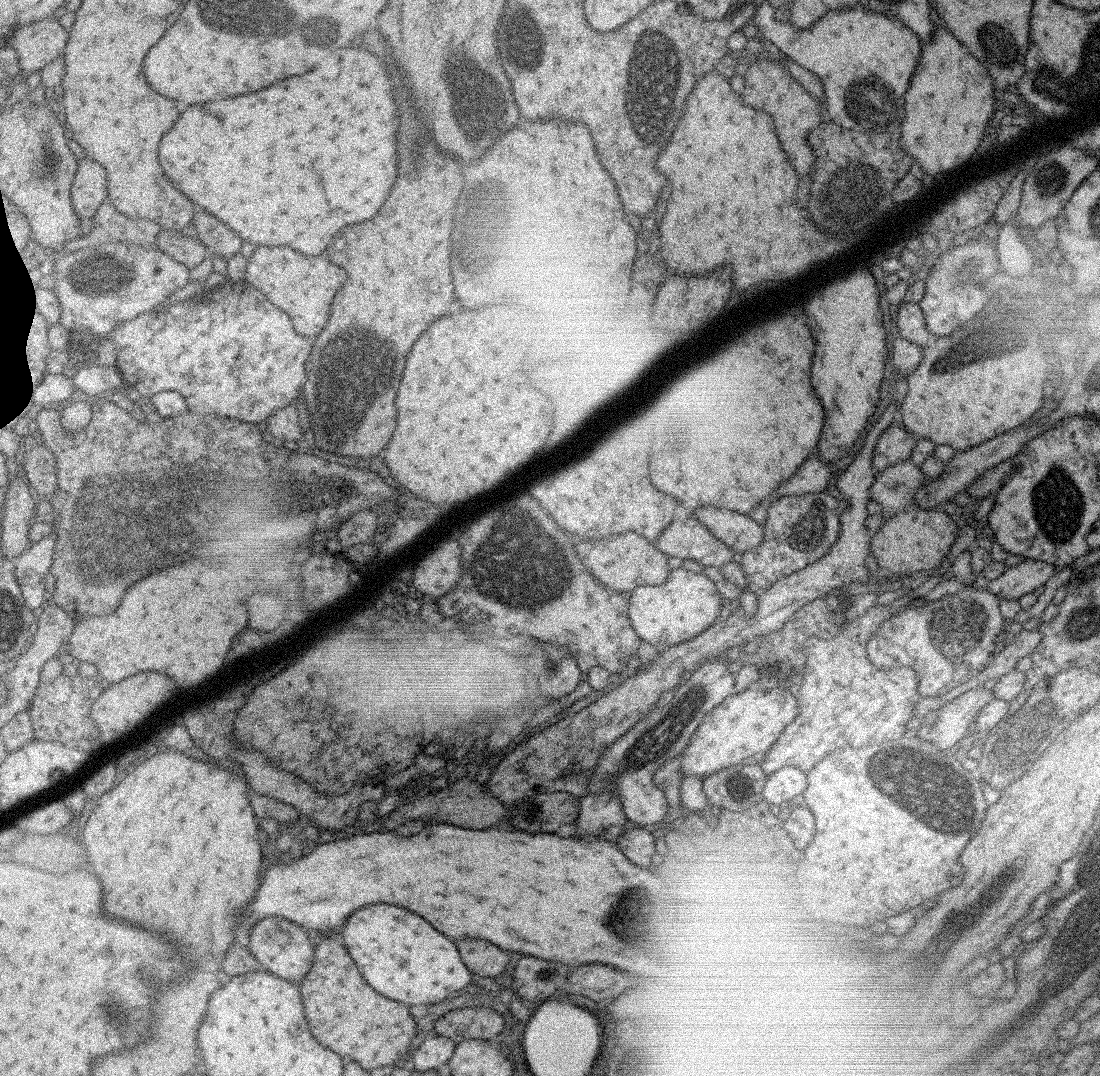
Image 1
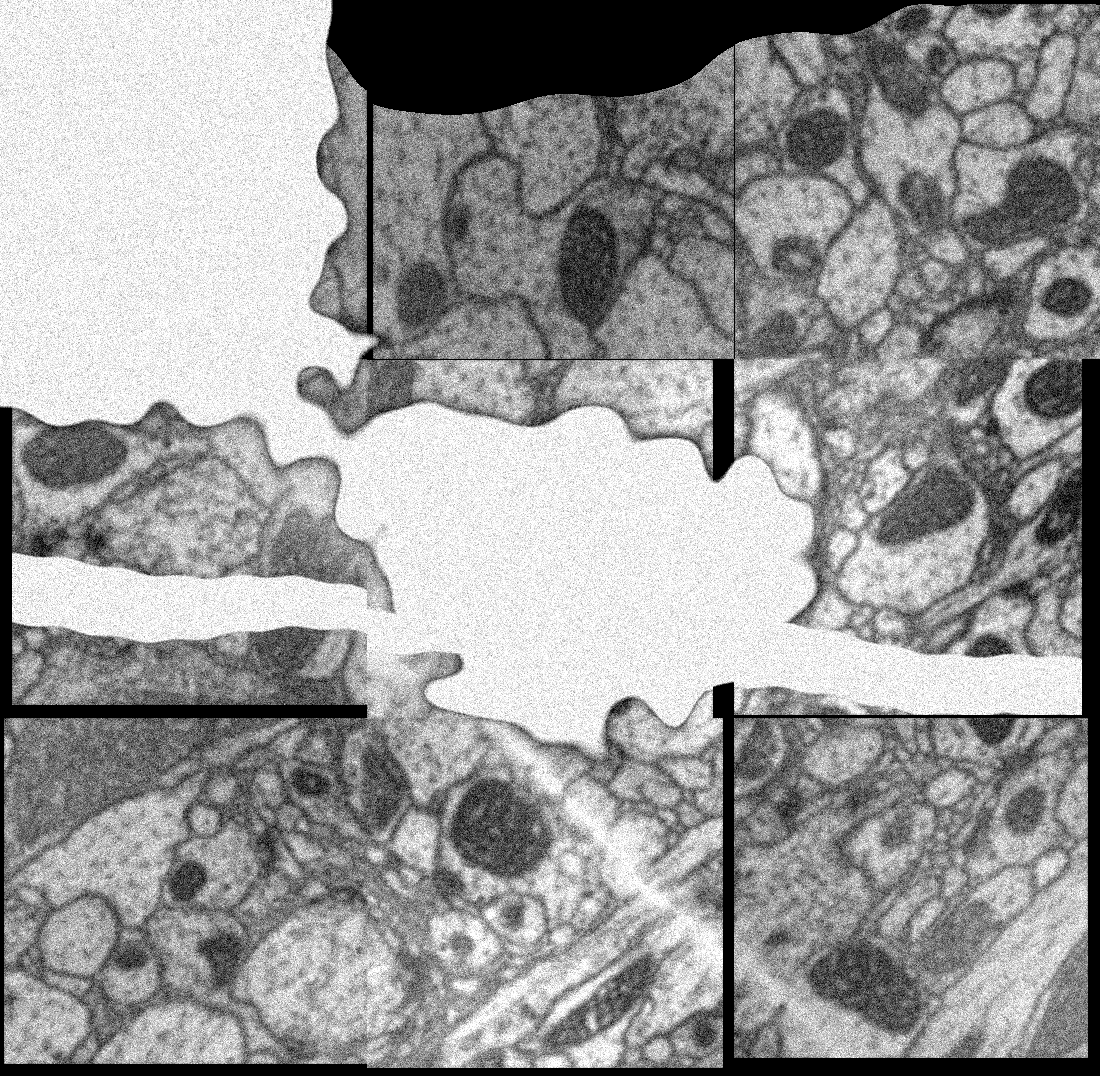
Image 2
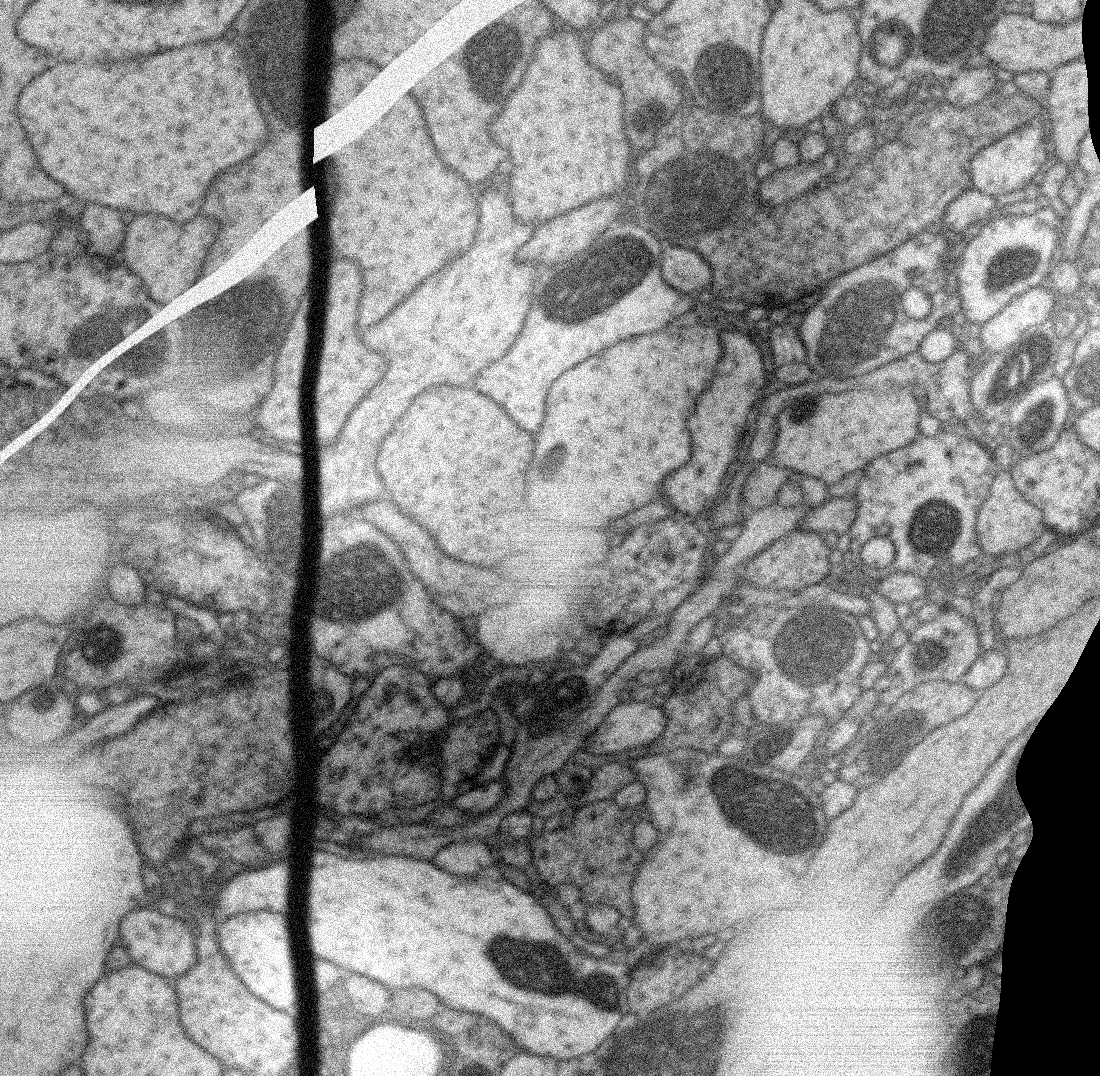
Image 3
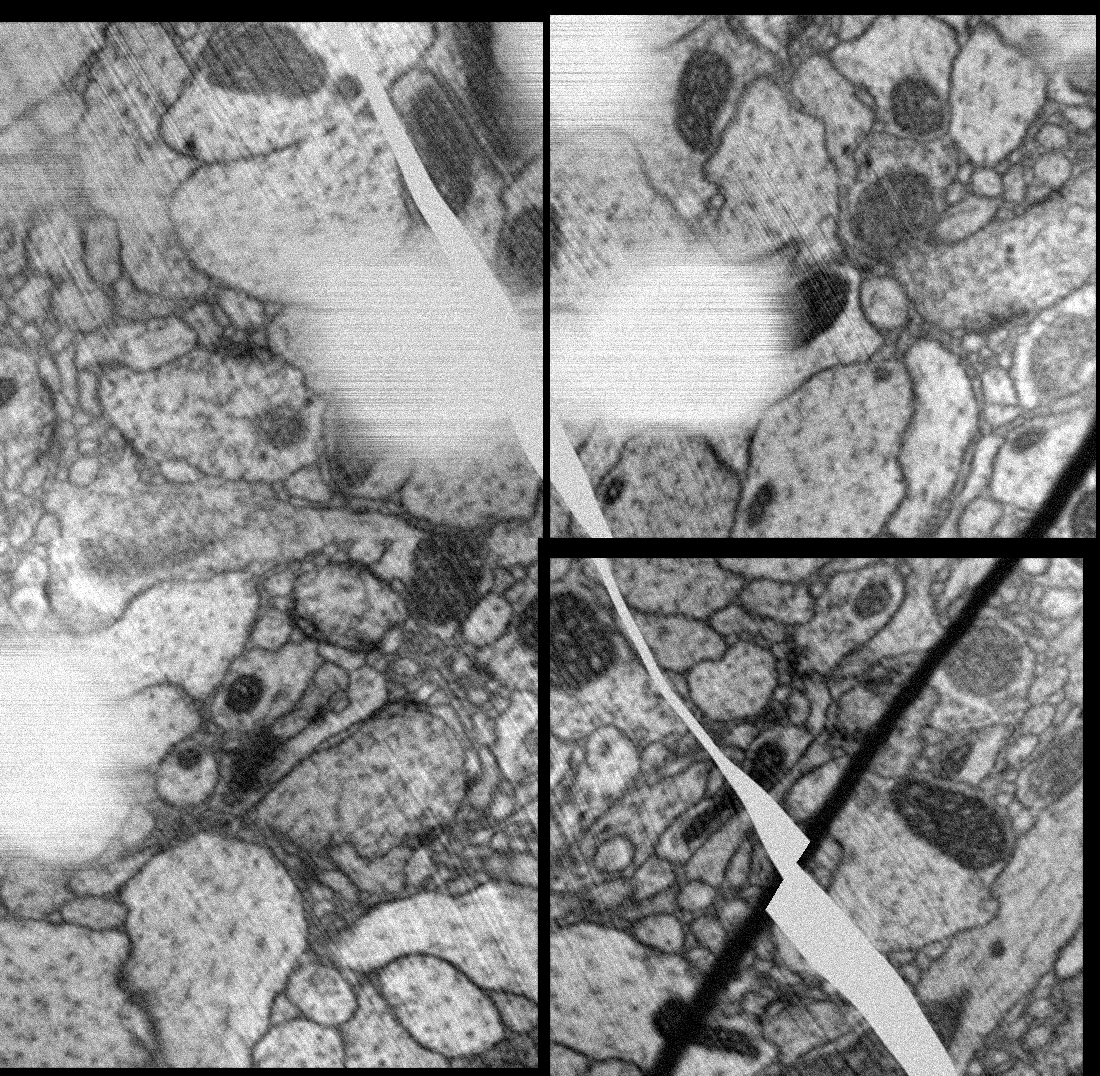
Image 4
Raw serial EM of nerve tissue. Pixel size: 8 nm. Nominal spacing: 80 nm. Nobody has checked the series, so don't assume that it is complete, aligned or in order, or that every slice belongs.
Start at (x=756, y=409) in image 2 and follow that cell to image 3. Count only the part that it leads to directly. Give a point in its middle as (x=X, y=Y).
(x=717, y=426)

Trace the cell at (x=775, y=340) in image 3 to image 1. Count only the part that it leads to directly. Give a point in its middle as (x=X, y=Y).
(x=911, y=327)

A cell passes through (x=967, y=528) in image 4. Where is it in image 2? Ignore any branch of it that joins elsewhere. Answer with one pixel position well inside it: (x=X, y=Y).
(x=829, y=613)

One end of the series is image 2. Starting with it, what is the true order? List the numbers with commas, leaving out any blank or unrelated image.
2, 1, 4, 3

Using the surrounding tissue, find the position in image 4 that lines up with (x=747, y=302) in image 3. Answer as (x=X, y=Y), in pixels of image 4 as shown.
(x=953, y=333)

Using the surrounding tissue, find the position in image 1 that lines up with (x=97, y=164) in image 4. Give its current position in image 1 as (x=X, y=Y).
(x=83, y=97)

